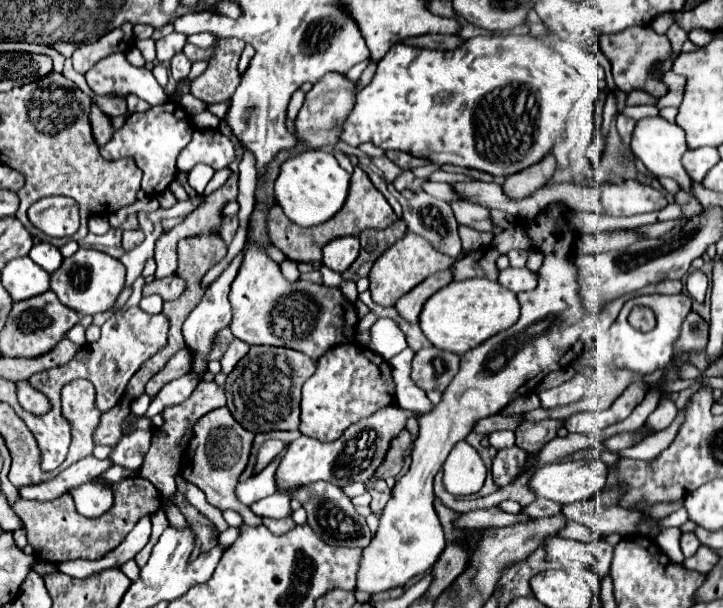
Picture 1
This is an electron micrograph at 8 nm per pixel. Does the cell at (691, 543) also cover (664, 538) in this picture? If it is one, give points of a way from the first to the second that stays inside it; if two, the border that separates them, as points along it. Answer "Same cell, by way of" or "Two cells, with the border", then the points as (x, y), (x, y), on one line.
Two cells, with the border (683, 534), (680, 538), (680, 548), (683, 552), (685, 559)

